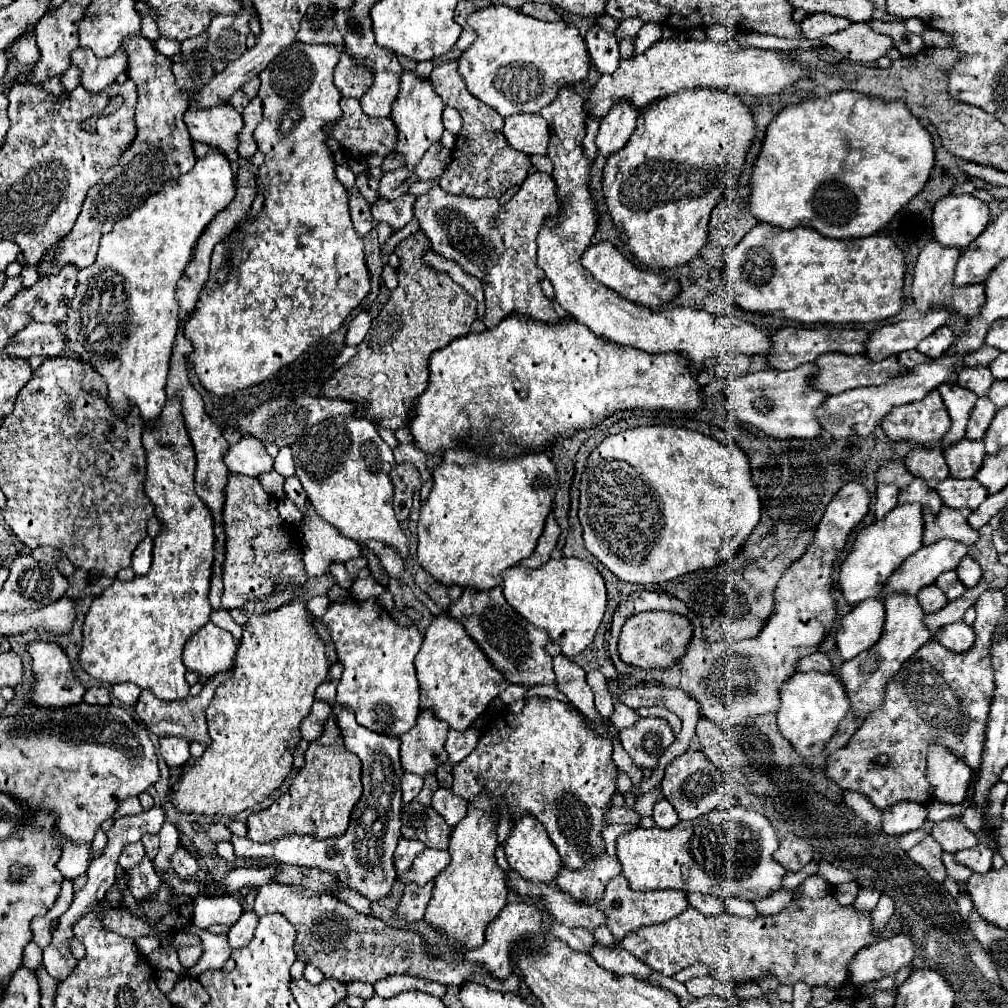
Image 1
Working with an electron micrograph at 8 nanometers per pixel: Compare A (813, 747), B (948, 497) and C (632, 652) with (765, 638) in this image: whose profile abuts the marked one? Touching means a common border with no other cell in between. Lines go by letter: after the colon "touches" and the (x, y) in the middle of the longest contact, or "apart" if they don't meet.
A: touches (780, 690)
B: apart
C: touches (654, 668)

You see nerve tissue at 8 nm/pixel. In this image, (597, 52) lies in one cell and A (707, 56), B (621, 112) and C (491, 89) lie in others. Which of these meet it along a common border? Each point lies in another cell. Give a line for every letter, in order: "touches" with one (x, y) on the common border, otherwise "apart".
A: touches (613, 71)
B: apart
C: touches (587, 50)

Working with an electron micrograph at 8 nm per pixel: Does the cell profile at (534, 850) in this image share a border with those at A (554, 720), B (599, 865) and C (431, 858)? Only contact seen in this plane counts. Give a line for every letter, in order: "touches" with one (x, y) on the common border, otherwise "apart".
A: touches (546, 833)
B: touches (557, 874)
C: apart

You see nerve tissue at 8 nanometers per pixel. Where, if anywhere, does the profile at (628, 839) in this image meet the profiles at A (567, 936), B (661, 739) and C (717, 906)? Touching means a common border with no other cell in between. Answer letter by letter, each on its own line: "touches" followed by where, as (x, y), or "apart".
A: apart
B: apart
C: touches (707, 894)

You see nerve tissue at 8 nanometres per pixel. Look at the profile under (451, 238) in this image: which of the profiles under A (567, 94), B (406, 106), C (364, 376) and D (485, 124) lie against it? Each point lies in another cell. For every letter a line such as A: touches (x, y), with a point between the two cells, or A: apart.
A: touches (543, 223)
B: touches (425, 153)
C: touches (426, 236)
D: touches (460, 194)

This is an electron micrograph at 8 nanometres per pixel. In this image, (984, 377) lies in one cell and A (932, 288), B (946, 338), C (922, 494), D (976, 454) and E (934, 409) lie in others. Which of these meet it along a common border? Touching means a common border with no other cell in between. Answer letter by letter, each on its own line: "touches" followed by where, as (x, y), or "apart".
A: apart
B: apart
C: apart
D: apart
E: apart

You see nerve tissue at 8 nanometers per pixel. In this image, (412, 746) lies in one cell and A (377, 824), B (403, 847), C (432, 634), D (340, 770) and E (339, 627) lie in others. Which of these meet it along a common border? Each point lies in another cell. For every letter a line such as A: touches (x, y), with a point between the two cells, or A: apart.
A: touches (399, 755)
B: apart
C: touches (435, 717)
D: apart
E: touches (412, 726)

